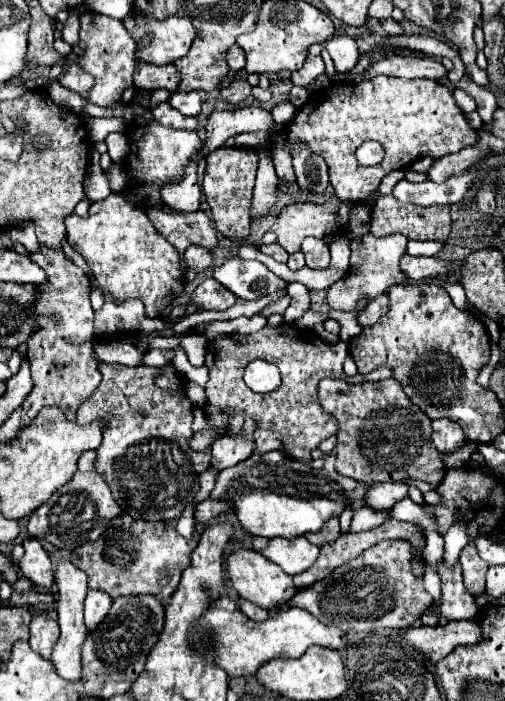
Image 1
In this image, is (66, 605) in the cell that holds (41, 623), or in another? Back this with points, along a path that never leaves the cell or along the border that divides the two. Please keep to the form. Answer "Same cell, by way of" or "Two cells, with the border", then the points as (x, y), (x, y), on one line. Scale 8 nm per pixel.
Two cells, with the border (50, 659), (54, 646), (56, 645), (56, 642), (58, 642), (61, 634), (57, 620)

